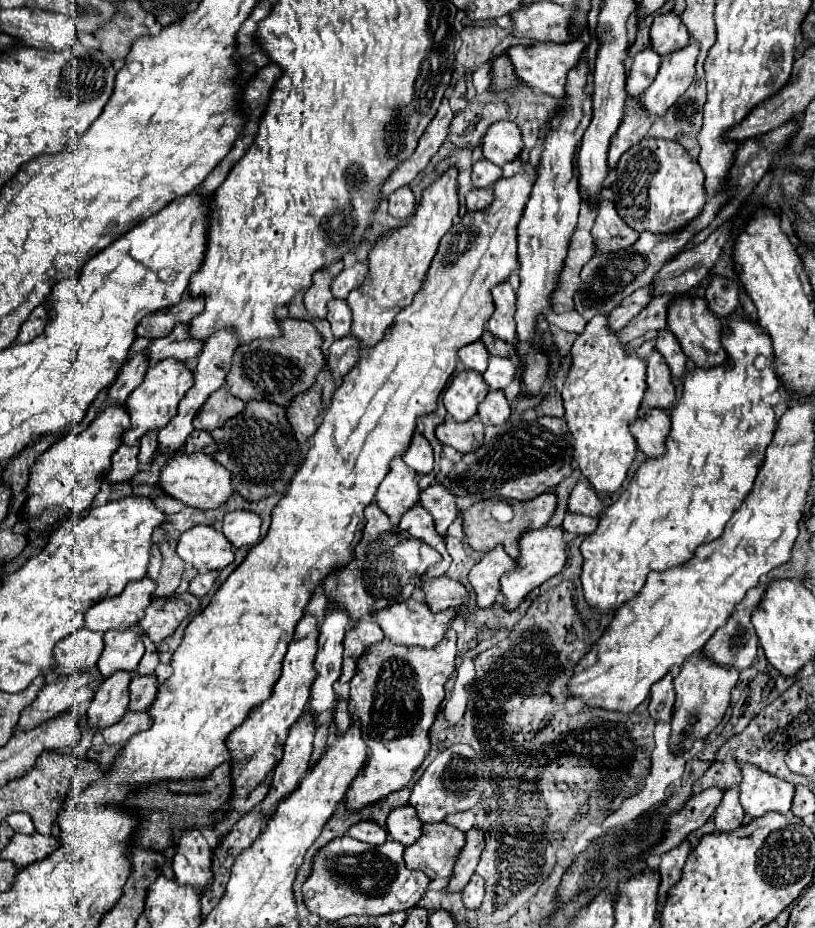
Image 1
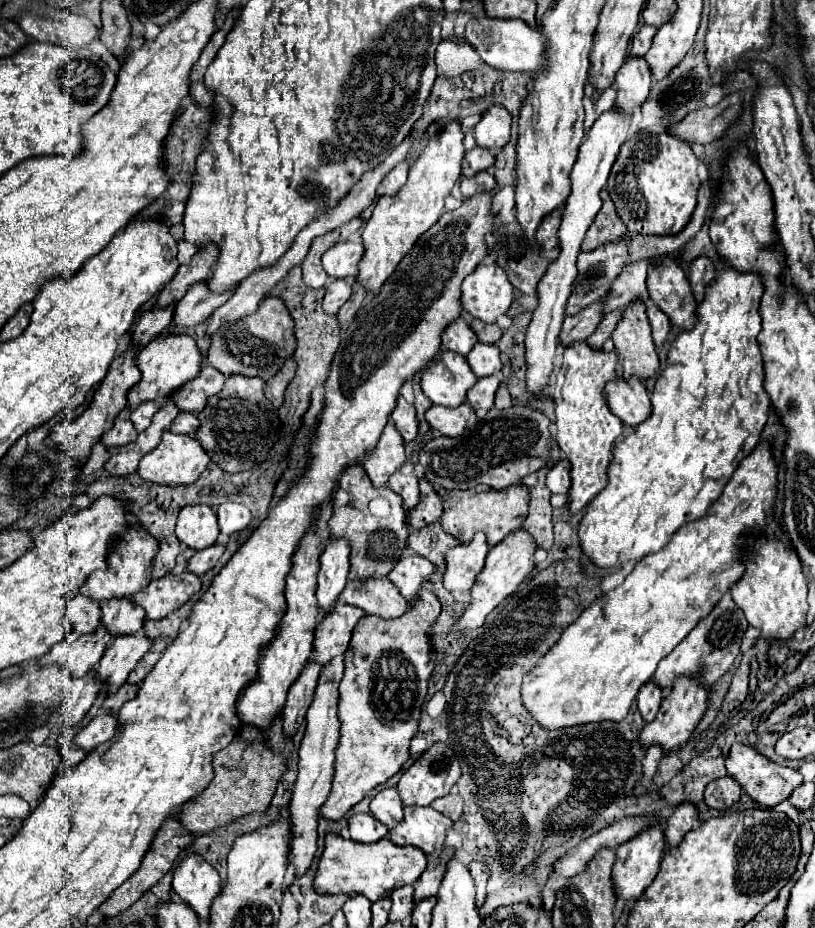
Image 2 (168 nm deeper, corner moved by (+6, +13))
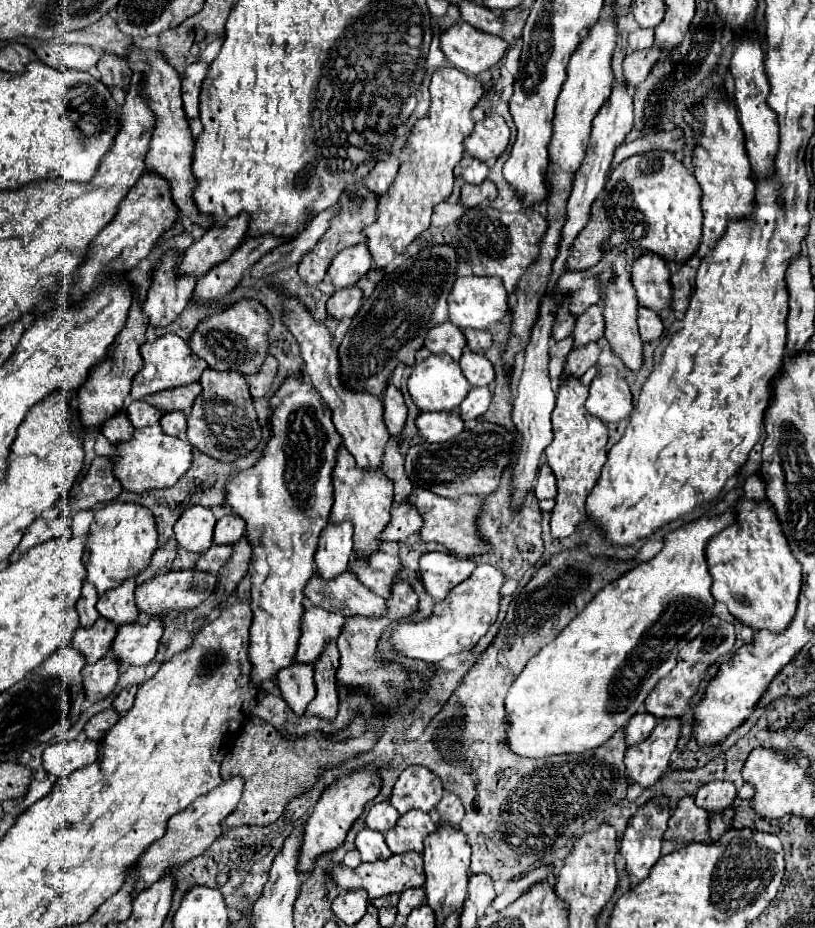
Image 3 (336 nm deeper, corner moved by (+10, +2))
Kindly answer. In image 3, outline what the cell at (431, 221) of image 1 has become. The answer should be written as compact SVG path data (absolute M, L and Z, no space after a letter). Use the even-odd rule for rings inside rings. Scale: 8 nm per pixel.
M441 67L431 79L431 109L429 115L411 131L407 145L413 149L407 163L401 165L397 179L389 191L379 199L377 221L363 229L367 237L369 253L373 255L373 267L385 269L397 255L403 255L411 241L429 229L433 207L445 201L453 191L453 169L463 157L463 141L473 129L471 109L483 95L479 81L467 77L453 67Z

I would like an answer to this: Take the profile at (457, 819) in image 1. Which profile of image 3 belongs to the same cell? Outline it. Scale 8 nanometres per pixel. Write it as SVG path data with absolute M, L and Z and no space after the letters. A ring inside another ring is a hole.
M445 793L435 811L439 815L439 825L451 825L451 827L457 827L465 813L461 799L453 793Z

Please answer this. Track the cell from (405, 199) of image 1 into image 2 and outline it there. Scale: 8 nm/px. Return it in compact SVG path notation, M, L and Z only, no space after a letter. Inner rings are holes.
M403 160L403 162L399 162L383 180L381 180L381 184L379 184L379 188L377 188L377 194L379 196L391 196L391 194L395 194L405 182L407 182L407 170L409 170L409 162L407 160Z

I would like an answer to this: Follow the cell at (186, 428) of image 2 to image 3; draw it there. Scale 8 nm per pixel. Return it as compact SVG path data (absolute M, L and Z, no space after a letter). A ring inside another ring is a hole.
M169 411L163 413L159 425L163 427L163 431L171 437L177 437L181 431L187 429L187 415L183 411Z

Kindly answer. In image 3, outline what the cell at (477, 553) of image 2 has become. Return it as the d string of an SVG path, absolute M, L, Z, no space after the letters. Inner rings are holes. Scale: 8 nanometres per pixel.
M425 553L419 561L419 571L427 593L435 601L443 601L451 587L463 583L475 569L475 561L455 553Z

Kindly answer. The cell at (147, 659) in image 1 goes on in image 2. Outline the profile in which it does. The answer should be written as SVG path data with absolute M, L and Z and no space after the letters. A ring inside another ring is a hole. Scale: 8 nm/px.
M141 660L141 662L137 664L137 668L129 674L127 682L129 682L129 684L139 684L139 682L149 674L149 672L151 672L151 666L149 666L145 660Z

